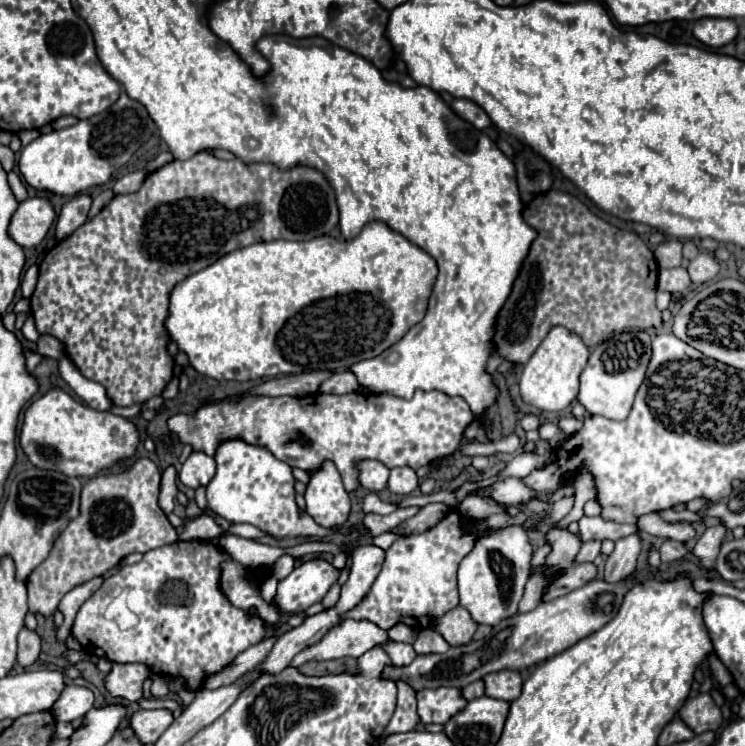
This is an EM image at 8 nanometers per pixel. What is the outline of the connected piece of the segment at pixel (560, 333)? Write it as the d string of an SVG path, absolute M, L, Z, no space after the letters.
M554 326L548 332L548 336L540 342L532 358L526 362L526 366L522 368L522 376L518 382L522 400L530 406L536 406L538 410L548 410L548 412L564 410L578 396L578 376L584 370L588 356L590 350L586 348L580 336L576 336L564 326Z

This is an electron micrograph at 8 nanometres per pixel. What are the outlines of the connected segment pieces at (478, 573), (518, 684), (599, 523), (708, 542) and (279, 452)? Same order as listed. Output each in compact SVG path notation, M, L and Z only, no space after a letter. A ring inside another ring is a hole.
M506 526L494 530L476 542L476 548L462 560L458 568L460 606L466 608L474 622L496 626L500 620L518 612L524 584L530 576L532 546L522 526Z
M516 670L492 672L484 678L484 682L486 682L486 696L490 698L512 702L522 694L522 676Z
M584 516L580 520L580 538L582 538L582 542L588 542L588 540L604 540L604 538L620 540L620 538L626 538L630 534L638 534L640 536L640 530L636 526L632 526L632 524L604 522L600 516L596 516L596 518Z
M720 522L716 526L708 526L706 532L698 538L694 552L700 558L700 562L702 562L704 568L714 568L714 558L718 556L718 550L720 550L720 546L724 542L726 530L728 530L726 524Z
M416 390L416 394L412 396L412 400L404 400L404 398L398 398L398 396L392 396L392 394L360 394L360 392L350 392L350 394L342 394L342 396L336 396L336 394L322 394L322 392L316 392L316 394L310 394L310 396L302 396L302 398L292 398L292 396L280 396L280 398L268 398L268 396L250 396L250 398L244 398L244 400L232 400L232 398L226 398L218 404L210 404L210 406L202 406L200 410L196 410L192 416L190 414L176 414L168 420L168 428L170 432L184 444L190 444L194 450L202 450L202 452L208 452L208 456L214 456L216 452L216 444L220 444L220 440L226 440L226 438L242 438L242 440L248 440L248 444L260 444L260 446L266 446L278 460L284 460L286 464L290 466L298 466L306 472L310 470L316 470L320 468L320 462L324 460L332 460L338 468L338 472L342 474L342 480L344 480L344 488L348 492L352 492L356 486L358 486L358 480L356 480L356 460L366 460L366 458L372 458L372 460L398 460L398 466L410 466L414 470L418 470L420 466L428 464L430 460L438 458L438 456L446 456L446 454L454 454L462 442L462 436L464 436L464 430L476 420L476 416L472 414L470 406L466 404L464 398L460 396L454 396L450 398L448 394L440 392L440 390L432 390L432 392L424 392L424 390Z

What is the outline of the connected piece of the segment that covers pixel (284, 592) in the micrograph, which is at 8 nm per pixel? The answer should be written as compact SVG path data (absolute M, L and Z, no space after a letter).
M322 556L304 560L284 580L278 580L274 608L278 614L300 614L312 604L322 602L338 576L340 570Z

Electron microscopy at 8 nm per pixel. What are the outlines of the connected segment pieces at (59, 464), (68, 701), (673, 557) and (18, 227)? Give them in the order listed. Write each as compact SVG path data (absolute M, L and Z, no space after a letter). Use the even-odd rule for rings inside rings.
M54 388L32 402L26 410L20 442L36 468L56 470L76 478L94 478L120 460L132 458L136 454L136 446L140 444L140 432L132 420L112 412L94 410L74 400L60 388Z
M70 684L64 688L62 696L56 700L56 704L52 706L50 712L54 714L56 720L72 722L72 720L80 720L92 706L94 706L92 690Z
M666 540L666 542L660 546L658 552L660 552L662 562L676 562L676 560L682 560L682 558L688 554L686 546L684 546L682 542L676 542L676 540Z
M26 198L12 216L10 236L24 248L38 246L46 238L54 218L56 212L48 198Z

